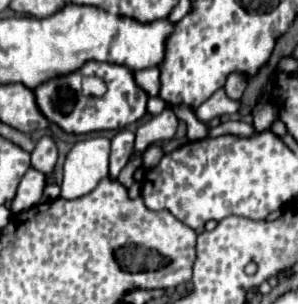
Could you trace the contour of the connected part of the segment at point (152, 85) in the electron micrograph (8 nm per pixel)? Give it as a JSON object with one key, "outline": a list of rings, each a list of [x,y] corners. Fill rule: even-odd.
{"outline":[[[153,66],[153,68],[143,68],[143,70],[133,72],[133,78],[147,94],[158,96],[160,90],[159,74],[159,68]]]}

